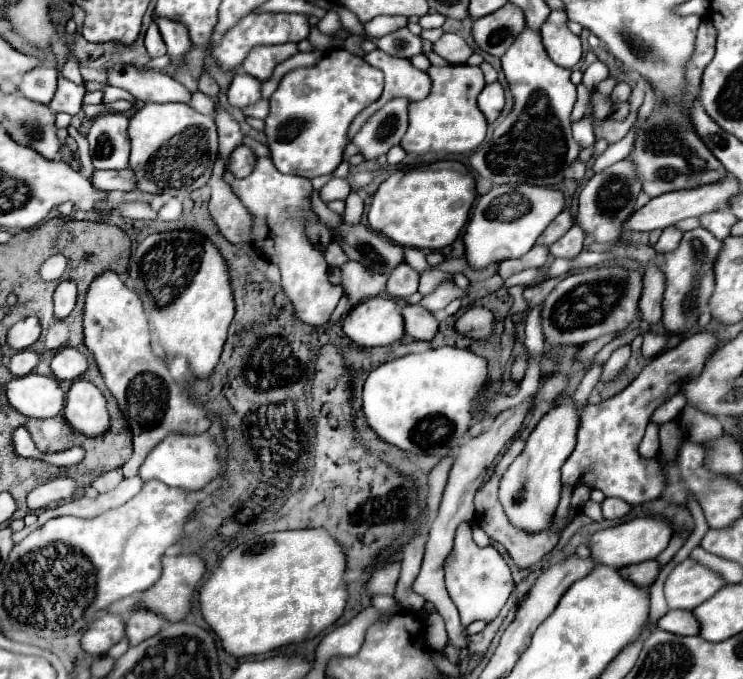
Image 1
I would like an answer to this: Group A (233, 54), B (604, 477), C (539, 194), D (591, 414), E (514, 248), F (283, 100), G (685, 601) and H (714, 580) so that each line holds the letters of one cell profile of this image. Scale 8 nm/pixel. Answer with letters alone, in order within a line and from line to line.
A
B D
C E
F
G H

